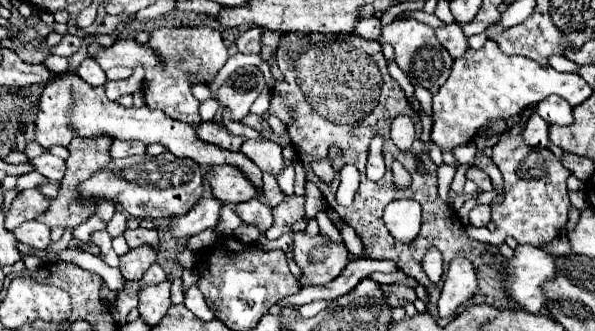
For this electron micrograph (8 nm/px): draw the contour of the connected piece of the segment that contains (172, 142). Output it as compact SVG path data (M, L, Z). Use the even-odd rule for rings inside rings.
M58 75L54 83L48 83L40 95L38 103L38 115L36 115L36 129L34 135L38 135L38 143L44 149L50 149L54 145L66 147L70 139L74 137L98 137L106 135L112 139L138 139L142 143L160 143L170 153L178 157L188 157L196 161L198 165L234 165L238 167L246 179L254 187L262 191L262 171L254 165L252 159L242 155L242 151L226 151L222 147L214 147L212 143L202 141L192 127L186 127L186 123L178 123L176 119L170 119L162 115L162 111L154 109L136 109L136 107L122 107L114 101L110 101L104 93L104 87L92 87L78 79L78 75Z

